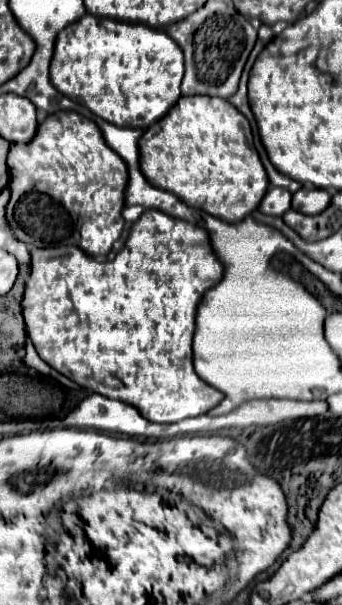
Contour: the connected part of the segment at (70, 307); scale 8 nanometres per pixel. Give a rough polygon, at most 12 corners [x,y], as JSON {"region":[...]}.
{"region":[[146,209],[114,259],[32,249],[42,361],[152,423],[222,393],[192,367],[208,233]]}

